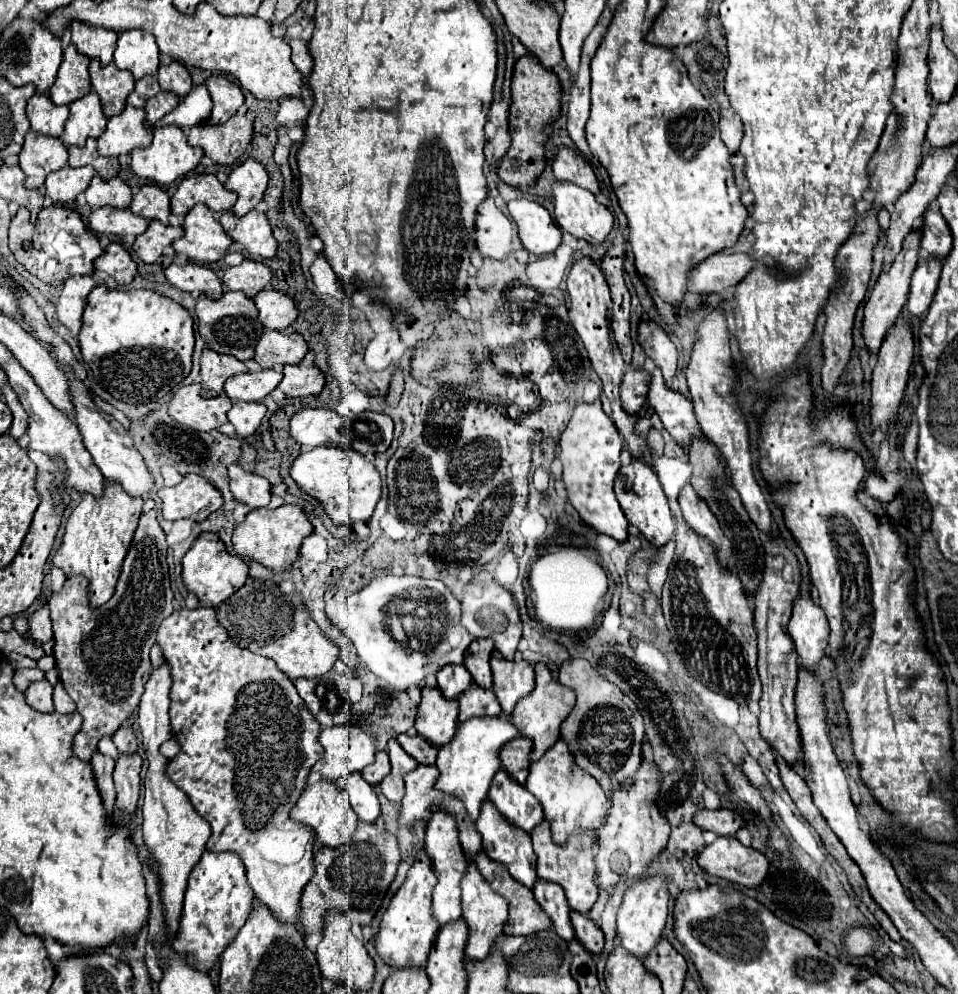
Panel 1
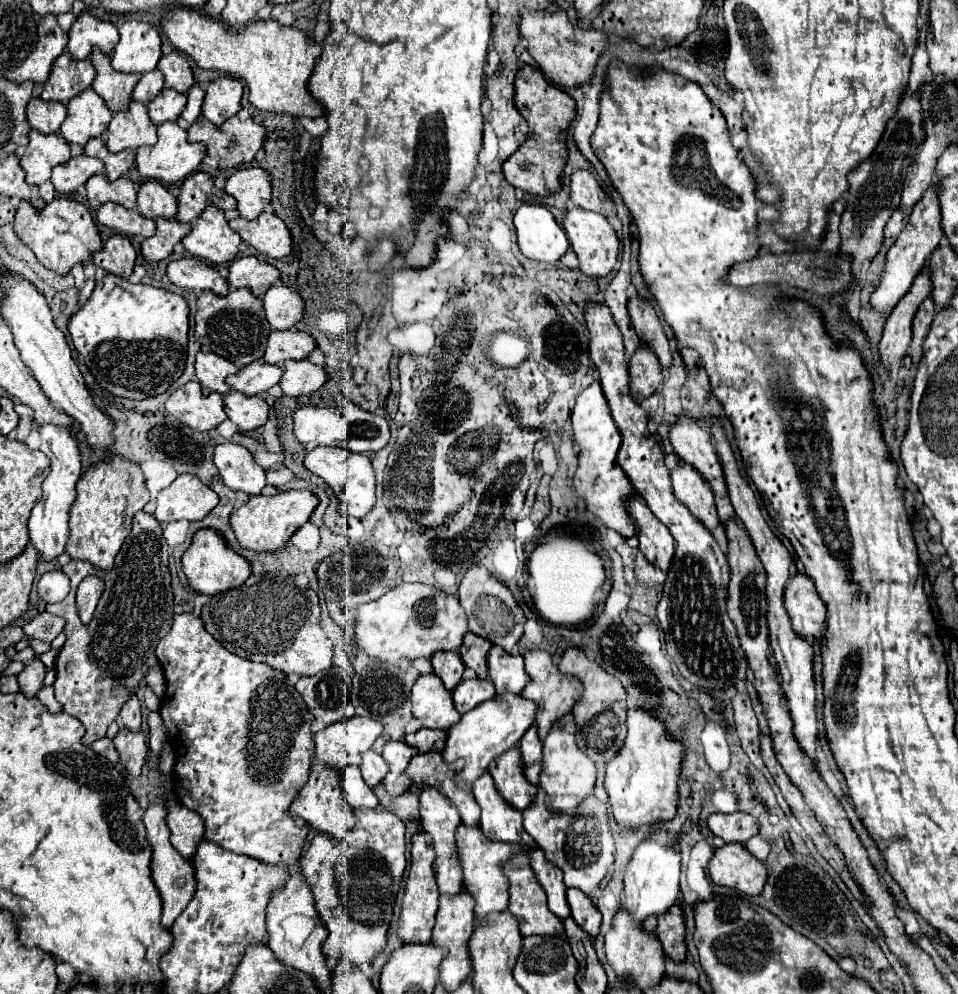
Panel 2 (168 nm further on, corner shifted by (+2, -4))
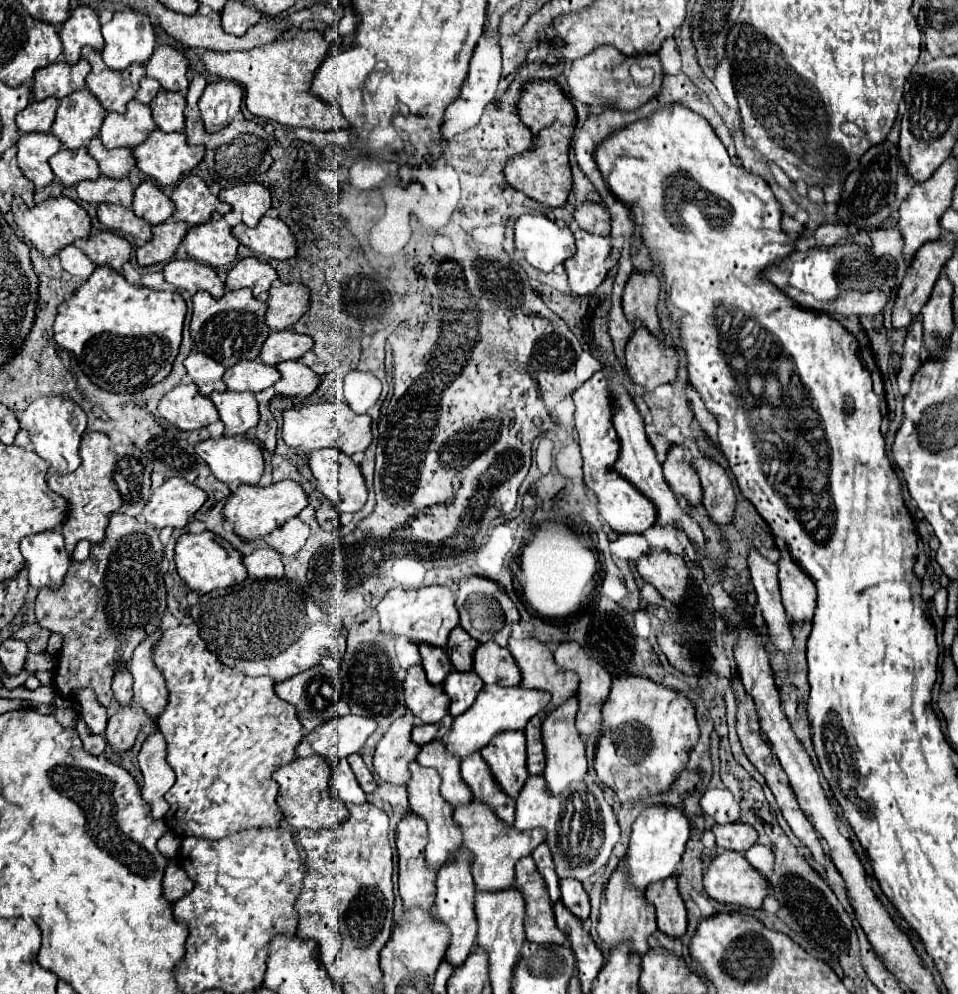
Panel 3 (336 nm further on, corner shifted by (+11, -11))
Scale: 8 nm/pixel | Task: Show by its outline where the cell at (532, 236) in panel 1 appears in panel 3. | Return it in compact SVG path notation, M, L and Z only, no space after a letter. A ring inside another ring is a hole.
M525 213L515 221L515 249L539 271L553 271L575 253L571 229L559 229L541 213Z

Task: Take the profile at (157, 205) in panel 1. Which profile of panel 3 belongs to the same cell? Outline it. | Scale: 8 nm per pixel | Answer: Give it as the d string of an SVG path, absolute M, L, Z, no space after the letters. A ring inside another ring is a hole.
M143 179L133 195L133 211L137 217L143 217L151 225L159 225L163 221L169 221L175 205L153 181Z

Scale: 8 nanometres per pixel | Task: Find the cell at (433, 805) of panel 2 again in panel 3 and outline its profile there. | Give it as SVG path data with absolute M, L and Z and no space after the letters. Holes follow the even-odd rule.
M417 763L411 765L411 783L407 783L409 793L409 805L415 815L419 815L427 827L429 827L429 843L425 847L425 859L427 867L439 871L443 865L447 865L453 859L453 853L459 851L459 831L455 831L455 823L451 819L453 811L443 803L443 797L439 795L439 773L435 769L419 767Z

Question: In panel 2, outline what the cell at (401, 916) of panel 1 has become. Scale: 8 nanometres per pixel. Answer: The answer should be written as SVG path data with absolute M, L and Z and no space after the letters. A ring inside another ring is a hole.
M420 830L412 836L412 866L410 866L410 874L406 880L406 892L404 892L404 904L402 904L402 914L400 914L400 938L404 944L426 944L432 936L432 928L434 928L434 916L438 910L438 886L436 886L436 878L432 872L432 862L434 862L434 852L432 852L432 836L428 836L428 832Z

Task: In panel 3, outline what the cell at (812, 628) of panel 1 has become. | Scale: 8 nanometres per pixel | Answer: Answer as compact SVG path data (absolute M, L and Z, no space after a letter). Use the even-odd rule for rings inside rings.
M781 551L779 567L779 585L783 607L791 623L805 623L813 619L815 611L815 585L811 577L791 559L789 551Z

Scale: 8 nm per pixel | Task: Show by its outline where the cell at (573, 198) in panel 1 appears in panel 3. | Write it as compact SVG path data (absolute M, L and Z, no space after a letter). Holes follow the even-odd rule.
M585 229L573 231L573 237L577 243L577 251L565 261L569 287L575 295L589 295L607 277L605 261L609 257L611 245L607 237L593 235Z

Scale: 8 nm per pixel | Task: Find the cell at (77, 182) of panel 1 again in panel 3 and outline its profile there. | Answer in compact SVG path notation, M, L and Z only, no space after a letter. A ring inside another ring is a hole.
M85 147L77 149L77 151L69 151L69 149L61 149L55 157L49 159L49 165L53 169L55 179L63 185L63 187L73 187L83 179L97 179L101 175L95 159L87 153Z

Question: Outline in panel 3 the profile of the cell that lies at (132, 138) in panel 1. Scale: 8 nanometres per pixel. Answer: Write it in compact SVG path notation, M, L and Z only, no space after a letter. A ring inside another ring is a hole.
M129 101L127 111L123 115L107 113L99 137L105 149L119 149L119 147L133 149L141 145L153 129L155 123L151 119L151 109L137 101Z

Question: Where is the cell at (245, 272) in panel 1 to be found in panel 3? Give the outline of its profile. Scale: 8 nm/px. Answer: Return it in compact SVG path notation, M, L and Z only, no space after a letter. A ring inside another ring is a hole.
M255 257L241 259L225 279L227 289L243 289L249 287L257 299L263 299L271 287L271 283L277 279L277 273L267 263L261 263Z

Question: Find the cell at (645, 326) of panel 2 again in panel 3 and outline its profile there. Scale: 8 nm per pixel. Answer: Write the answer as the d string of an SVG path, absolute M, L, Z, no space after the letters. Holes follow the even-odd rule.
M633 273L623 291L623 311L631 325L647 327L651 335L659 337L659 317L657 317L657 299L659 299L659 279L655 275Z

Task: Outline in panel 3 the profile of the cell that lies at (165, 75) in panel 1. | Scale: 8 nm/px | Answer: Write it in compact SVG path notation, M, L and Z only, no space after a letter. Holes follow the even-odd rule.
M159 45L155 47L153 57L145 65L147 75L157 79L163 89L167 91L179 91L187 93L187 59L181 51L173 49L171 45Z

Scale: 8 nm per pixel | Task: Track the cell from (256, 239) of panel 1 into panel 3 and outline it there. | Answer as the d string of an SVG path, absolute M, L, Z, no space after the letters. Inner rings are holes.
M261 217L257 227L247 227L239 223L237 227L233 227L233 235L241 245L249 247L257 255L265 255L271 259L285 261L295 257L297 253L293 233L277 217Z

